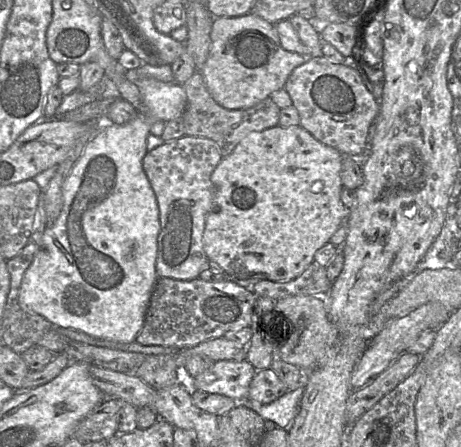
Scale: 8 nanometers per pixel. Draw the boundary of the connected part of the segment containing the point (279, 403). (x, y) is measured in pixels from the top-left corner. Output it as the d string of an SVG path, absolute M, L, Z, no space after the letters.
M302 383L296 389L288 391L268 404L261 404L252 400L244 400L238 403L252 409L265 421L273 421L278 427L288 430L298 413L303 392L304 384Z

